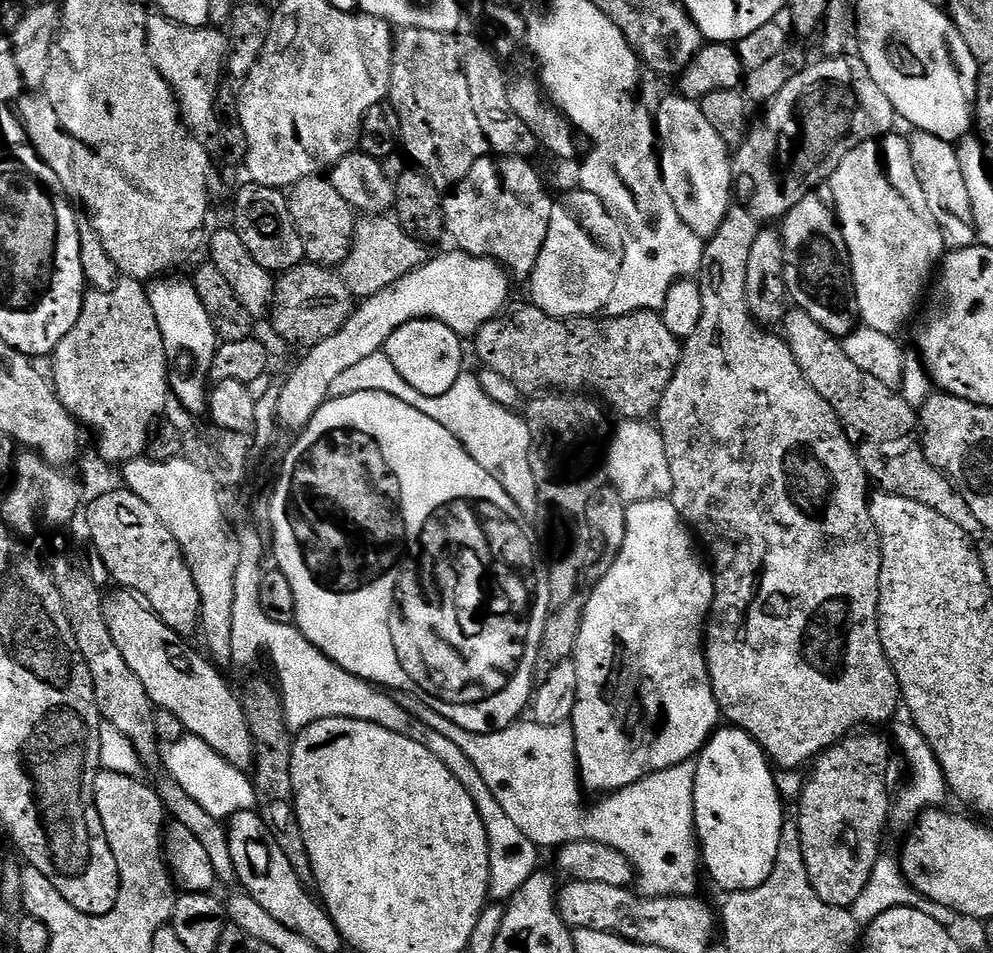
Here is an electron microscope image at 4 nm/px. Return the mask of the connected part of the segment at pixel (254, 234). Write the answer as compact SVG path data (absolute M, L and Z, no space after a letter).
M251 182L245 185L236 196L231 223L238 238L242 238L242 246L250 250L250 258L273 274L283 274L305 263L302 238L298 238L298 230L292 221L287 195L279 188L267 188Z

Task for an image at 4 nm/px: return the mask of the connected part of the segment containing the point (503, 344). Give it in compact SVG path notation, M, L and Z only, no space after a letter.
M525 302L521 308L516 308L513 312L511 312L511 310L505 311L490 322L486 322L476 331L474 343L476 343L476 356L484 363L483 367L487 369L487 371L500 374L502 378L506 378L506 382L513 384L521 394L544 394L547 393L544 392L547 388L556 388L552 390L563 390L568 394L576 394L576 391L578 391L580 387L589 388L590 391L597 392L597 394L604 399L606 407L613 408L613 410L617 412L617 417L626 420L644 420L655 413L656 405L660 402L660 398L664 393L664 388L668 385L673 373L676 372L676 363L680 361L680 353L682 351L681 341L666 330L664 317L656 310L651 312L631 312L625 316L613 316L611 318L581 316L571 320L558 320L548 316L542 310L538 310L535 304L531 302Z

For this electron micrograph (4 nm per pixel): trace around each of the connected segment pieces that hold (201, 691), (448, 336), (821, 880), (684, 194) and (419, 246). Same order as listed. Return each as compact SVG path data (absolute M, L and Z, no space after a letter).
M112 590L116 592L112 592L103 597L104 602L104 617L106 618L106 626L110 626L110 638L114 638L114 646L118 646L118 650L122 650L122 658L126 658L126 666L128 667L128 671L133 672L134 674L138 674L138 682L142 682L142 686L146 686L146 694L151 698L153 705L159 711L169 712L170 714L174 714L174 718L178 718L178 722L182 722L182 726L184 727L185 733L189 736L197 736L202 741L206 742L208 746L212 746L216 753L225 759L226 763L232 764L234 767L238 769L248 770L253 767L254 757L252 754L252 735L250 734L250 730L248 729L248 723L246 722L246 718L244 717L244 706L239 695L236 696L234 693L228 689L228 684L224 681L224 676L219 672L217 665L213 663L211 659L207 655L199 656L196 652L191 652L190 649L187 648L185 641L176 633L174 629L170 626L166 626L166 622L162 622L162 618L158 618L155 612L152 611L151 608L148 607L147 604L144 603L143 600L140 599L139 596L127 591L127 590Z
M415 320L406 322L384 343L383 353L394 364L394 370L421 398L441 396L457 387L460 376L460 363L464 360L462 338L437 320Z
M868 730L863 734L849 734L840 743L833 744L827 752L822 752L815 757L814 763L811 765L811 768L813 767L812 773L807 773L804 789L800 791L798 797L798 805L800 804L798 823L800 825L800 837L802 838L802 854L804 855L812 889L816 891L818 898L822 898L822 902L839 908L851 909L853 902L858 898L858 894L862 894L862 890L866 890L866 882L874 870L878 857L881 855L880 839L883 838L884 827L888 824L888 748L890 752L890 744L887 739L884 741L882 737L875 736L872 732L875 731Z
M679 94L666 97L654 110L660 173L678 216L698 236L707 240L714 235L732 199L732 165L728 145L707 121L697 101Z
M372 214L369 220L361 219L356 226L352 239L352 249L344 263L339 265L338 274L351 290L353 297L367 298L386 290L391 284L398 283L403 276L417 272L428 263L430 253L425 245L416 240L395 219Z

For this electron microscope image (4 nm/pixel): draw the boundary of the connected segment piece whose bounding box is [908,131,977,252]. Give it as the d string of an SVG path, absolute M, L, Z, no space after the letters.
M913 131L908 140L908 149L912 166L916 171L915 183L920 184L920 192L928 203L927 215L933 224L940 229L940 237L945 249L957 252L963 248L971 248L977 243L976 228L972 225L974 205L968 193L964 178L964 167L956 158L956 152L949 141L934 138L932 134Z

